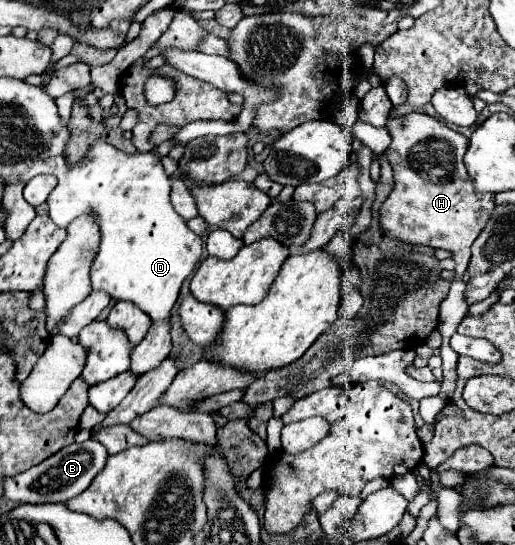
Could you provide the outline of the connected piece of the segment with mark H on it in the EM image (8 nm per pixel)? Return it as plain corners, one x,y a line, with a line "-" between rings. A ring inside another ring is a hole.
411,112
401,118
389,118
385,128
391,134
391,144
385,150
393,176
395,188
389,198
381,206
379,224
393,238
399,238
407,244
425,244
431,248
445,248
453,254
455,260
455,280
451,282
451,290
447,298
441,302
439,314
439,332
441,332
441,358
443,358
443,378
439,396
449,402
457,382
457,352
451,350
449,338
457,332
457,326
465,318
467,300
465,300
465,270
471,258
471,244
477,240
479,232
485,228
491,212
495,208
493,194
475,194
473,182
465,172
463,154
469,146
469,140
451,130
445,122
431,118
427,114
-
409,150
411,150
411,166
409,166

